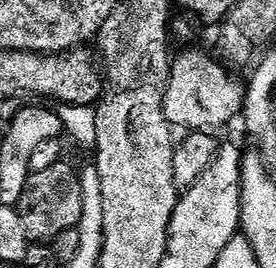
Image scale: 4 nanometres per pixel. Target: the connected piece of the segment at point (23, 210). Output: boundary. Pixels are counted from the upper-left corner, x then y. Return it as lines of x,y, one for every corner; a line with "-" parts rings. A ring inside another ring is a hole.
52,163
49,167
33,170
26,181
18,210
22,225
26,225
26,237
36,245
51,244
66,230
79,228
82,217
82,185
77,168
68,163

